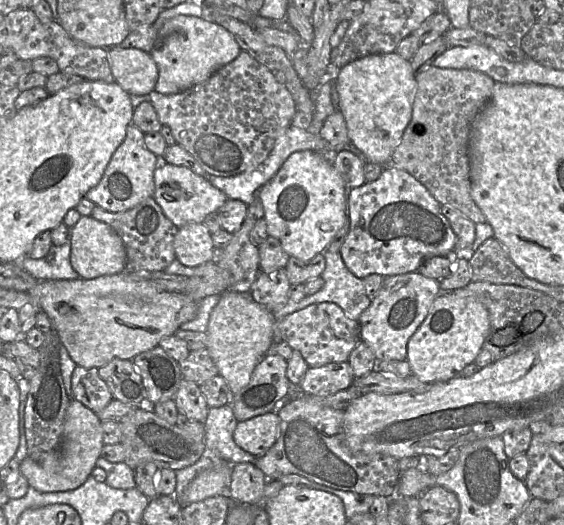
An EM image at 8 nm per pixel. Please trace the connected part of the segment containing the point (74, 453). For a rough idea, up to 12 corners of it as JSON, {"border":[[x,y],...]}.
{"border":[[77,399],[58,451],[20,472],[44,492],[79,488],[104,446],[101,420]]}

